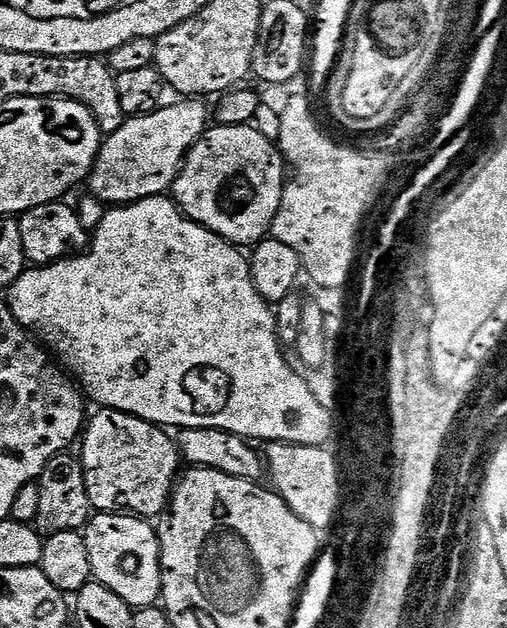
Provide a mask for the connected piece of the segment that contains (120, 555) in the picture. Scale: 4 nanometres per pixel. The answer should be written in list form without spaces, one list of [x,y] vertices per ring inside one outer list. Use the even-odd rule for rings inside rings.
[[[124,512],[93,515],[82,529],[95,583],[114,590],[133,610],[160,600],[160,537],[147,519]]]

